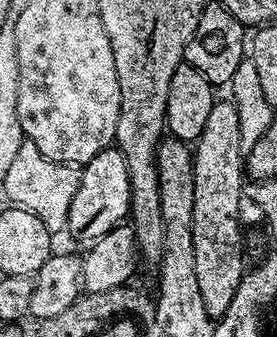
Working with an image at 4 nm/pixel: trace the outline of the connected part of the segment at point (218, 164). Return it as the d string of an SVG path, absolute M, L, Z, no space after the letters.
M231 101L214 102L210 115L207 116L207 125L203 133L192 148L193 152L193 176L195 177L195 277L199 280L199 294L203 297L203 305L207 305L207 313L213 320L223 317L227 313L227 305L231 305L231 297L235 297L235 289L239 289L239 281L245 276L247 262L245 263L245 251L241 248L241 195L243 199L243 187L241 191L241 182L246 182L247 175L243 170L243 152L241 150L241 138L239 137L239 113Z

